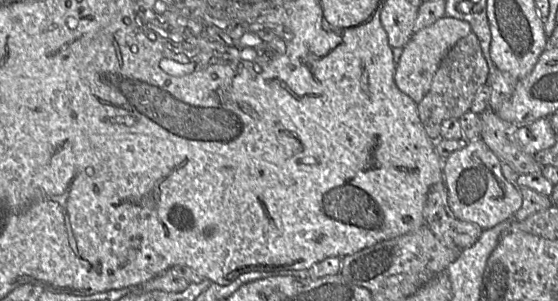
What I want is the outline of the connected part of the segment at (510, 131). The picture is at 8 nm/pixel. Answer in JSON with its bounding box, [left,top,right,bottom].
[480,110,542,174]

